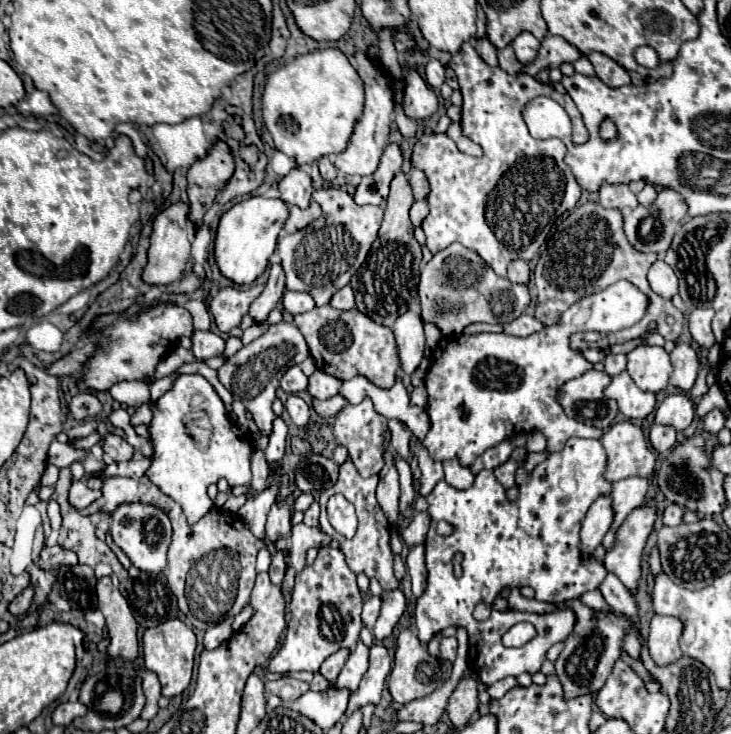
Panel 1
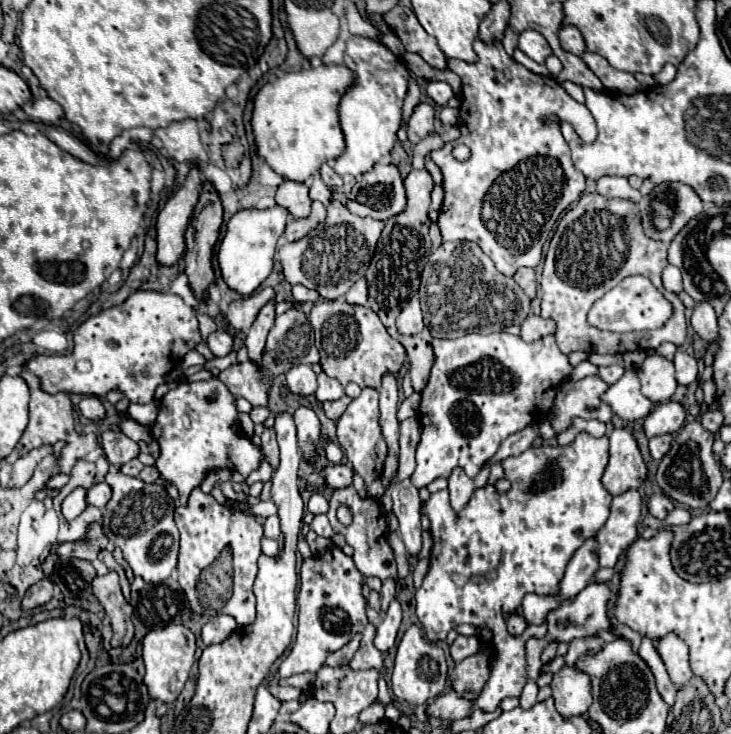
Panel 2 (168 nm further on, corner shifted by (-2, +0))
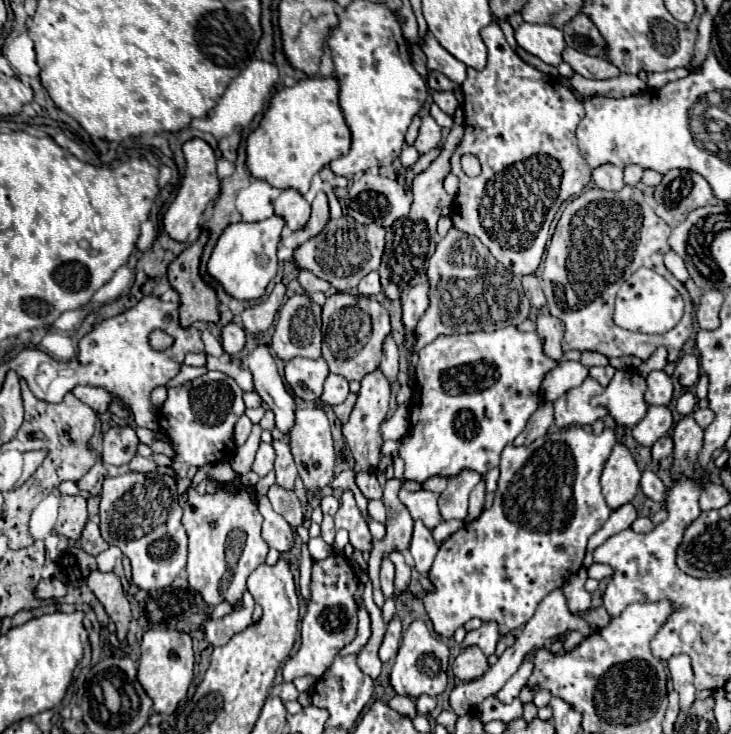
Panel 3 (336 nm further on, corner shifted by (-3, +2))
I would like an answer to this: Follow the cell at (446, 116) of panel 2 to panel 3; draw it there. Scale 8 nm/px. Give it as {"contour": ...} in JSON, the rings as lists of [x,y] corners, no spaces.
{"contour":[[[436,103],[430,105],[430,115],[434,117],[434,121],[440,125],[440,127],[452,127],[454,125],[454,119],[450,115],[446,115]]]}

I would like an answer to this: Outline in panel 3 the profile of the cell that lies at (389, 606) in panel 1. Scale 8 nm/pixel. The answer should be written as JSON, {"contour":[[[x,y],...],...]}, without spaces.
{"contour":[[[394,617],[386,629],[386,635],[384,635],[384,641],[380,647],[380,661],[382,663],[396,657],[398,647],[400,647],[400,639],[402,639],[402,623],[398,617]]]}

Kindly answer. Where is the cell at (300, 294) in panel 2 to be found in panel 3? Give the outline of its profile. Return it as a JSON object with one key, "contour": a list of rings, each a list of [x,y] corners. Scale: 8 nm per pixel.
{"contour":[[[302,269],[302,271],[300,271],[300,275],[298,275],[298,281],[300,281],[300,285],[304,287],[304,291],[306,291],[306,293],[330,291],[330,285],[328,285],[328,281],[324,281],[324,279],[316,277],[316,275],[314,275],[312,271],[308,271],[308,269]]]}

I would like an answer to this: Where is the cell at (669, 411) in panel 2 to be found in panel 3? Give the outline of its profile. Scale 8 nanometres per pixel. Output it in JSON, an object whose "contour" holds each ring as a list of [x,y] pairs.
{"contour":[[[648,407],[646,417],[632,429],[632,437],[642,447],[652,447],[672,427],[672,413],[668,407]]]}

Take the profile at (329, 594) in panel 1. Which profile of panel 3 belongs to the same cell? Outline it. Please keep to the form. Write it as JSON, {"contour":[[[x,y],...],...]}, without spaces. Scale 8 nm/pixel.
{"contour":[[[330,555],[324,561],[316,561],[312,567],[312,599],[308,603],[308,611],[302,619],[302,645],[296,655],[292,655],[284,665],[284,681],[290,683],[296,677],[312,675],[322,677],[332,665],[334,657],[356,637],[356,601],[354,591],[358,587],[356,571],[350,561],[340,555]]]}

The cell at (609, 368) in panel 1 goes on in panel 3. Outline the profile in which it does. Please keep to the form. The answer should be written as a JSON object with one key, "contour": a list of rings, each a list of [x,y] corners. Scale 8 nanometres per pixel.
{"contour":[[[606,365],[606,367],[592,367],[592,369],[590,369],[590,377],[596,379],[602,387],[606,387],[606,385],[610,383],[614,371],[616,371],[616,369],[610,367],[610,365]]]}

